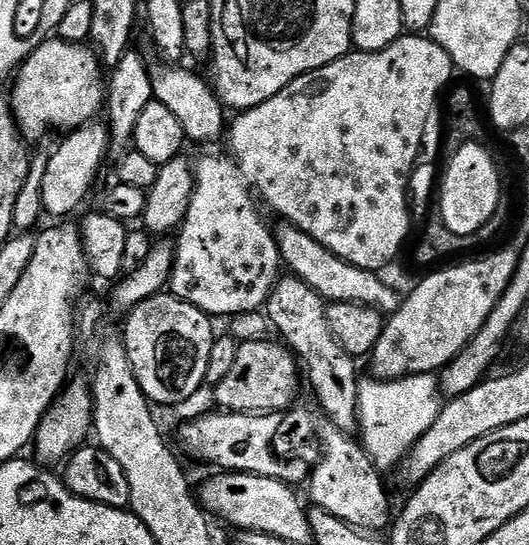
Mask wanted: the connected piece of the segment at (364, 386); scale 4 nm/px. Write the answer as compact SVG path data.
M435 374L410 375L408 378L377 380L373 377L361 378L357 389L357 407L359 436L363 445L363 450L370 459L373 460L375 467L381 471L388 471L397 468L406 455L414 447L416 441L422 439L424 433L435 424L436 417L442 408L442 395L440 383Z

